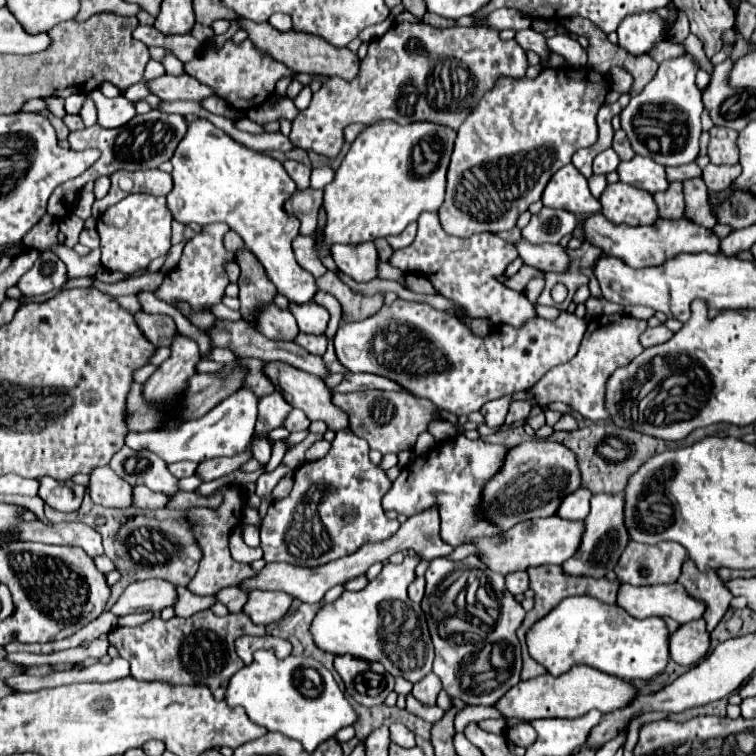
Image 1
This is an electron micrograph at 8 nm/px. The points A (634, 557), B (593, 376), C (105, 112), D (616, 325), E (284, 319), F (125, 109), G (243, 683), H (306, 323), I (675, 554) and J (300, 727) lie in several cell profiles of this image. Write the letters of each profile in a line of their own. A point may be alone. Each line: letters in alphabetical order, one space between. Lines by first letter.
A I
B D
C F
E
G J
H

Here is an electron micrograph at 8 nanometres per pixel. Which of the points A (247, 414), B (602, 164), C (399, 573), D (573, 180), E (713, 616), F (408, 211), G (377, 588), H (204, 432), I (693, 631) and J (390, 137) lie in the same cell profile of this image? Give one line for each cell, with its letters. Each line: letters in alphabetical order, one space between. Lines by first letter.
A H
B
C G
D
E
F J
I

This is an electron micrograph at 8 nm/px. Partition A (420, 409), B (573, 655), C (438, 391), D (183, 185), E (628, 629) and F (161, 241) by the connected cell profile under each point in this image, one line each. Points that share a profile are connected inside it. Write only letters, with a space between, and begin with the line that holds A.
A
B E
C
D
F

